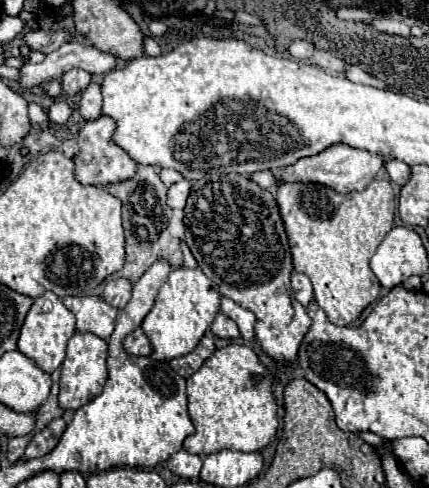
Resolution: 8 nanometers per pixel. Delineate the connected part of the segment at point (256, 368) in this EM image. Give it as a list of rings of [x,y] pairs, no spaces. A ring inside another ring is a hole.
[[[229,344],[215,350],[203,366],[187,380],[189,416],[195,434],[187,436],[183,448],[201,458],[223,448],[239,452],[259,452],[277,432],[277,402],[271,392],[273,378],[245,344]]]

